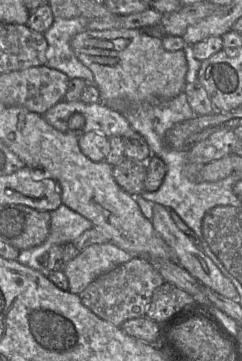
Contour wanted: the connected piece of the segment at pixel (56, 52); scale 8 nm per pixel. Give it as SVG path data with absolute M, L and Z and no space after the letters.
M85 17L54 18L51 27L43 33L48 44L45 66L64 73L70 79L81 78L94 85L93 73L75 56L71 47L71 39L88 30L88 22Z

